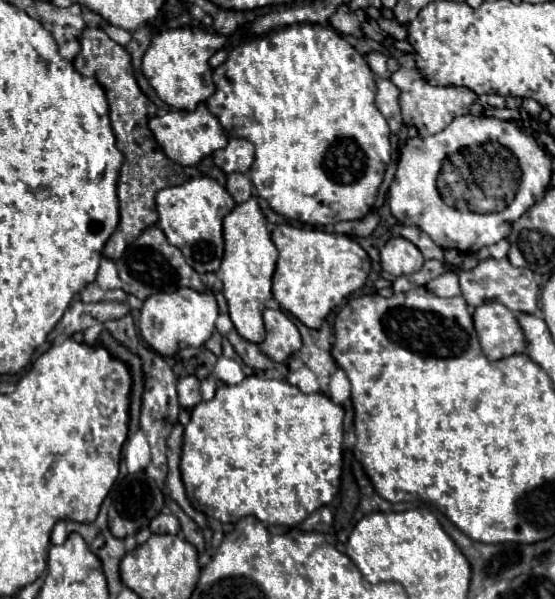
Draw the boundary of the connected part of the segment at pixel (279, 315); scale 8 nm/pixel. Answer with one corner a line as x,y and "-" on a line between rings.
265,309
265,339
259,343
263,355
275,363
285,363
293,353
301,349
301,335
297,327
281,309

